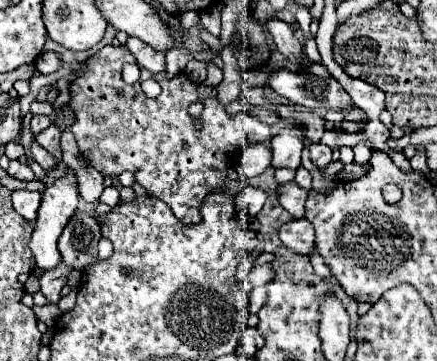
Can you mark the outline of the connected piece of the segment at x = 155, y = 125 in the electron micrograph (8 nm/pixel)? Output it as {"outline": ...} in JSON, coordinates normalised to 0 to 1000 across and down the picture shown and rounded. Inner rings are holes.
{"outline":[[[259,125],[236,130],[199,163],[199,186],[162,235],[158,291],[176,319],[162,368],[181,413],[204,429],[208,463],[231,485],[268,490],[281,474],[304,479],[309,501],[346,546],[378,557],[419,623],[446,623],[460,612],[455,579],[469,540],[510,518],[519,468],[538,463],[556,413],[620,385],[620,346],[565,313],[529,324],[497,274],[455,274],[451,230],[419,202],[382,219],[378,202],[355,208],[323,191],[323,219],[291,235],[277,219],[286,175],[314,169],[291,130]],[[346,213],[368,235],[368,263],[355,274],[341,274],[323,247],[323,230]],[[446,280],[469,285],[469,319],[455,330],[465,341],[460,363],[442,352],[451,330],[432,319],[432,291]]]}

